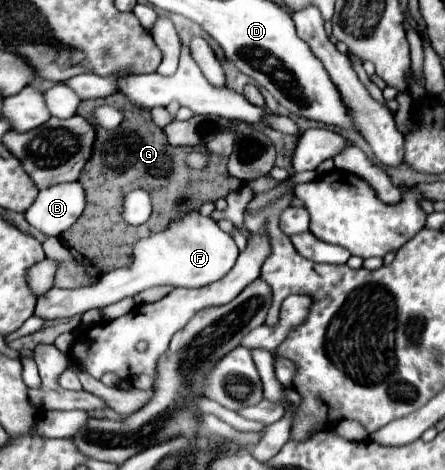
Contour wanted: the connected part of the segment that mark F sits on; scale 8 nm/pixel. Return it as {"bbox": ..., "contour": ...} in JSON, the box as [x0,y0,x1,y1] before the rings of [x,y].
{"bbox":[34,210,238,320],"contour":[[[188,210],[184,212],[182,218],[172,220],[166,230],[138,240],[134,244],[132,256],[134,258],[128,266],[102,274],[100,280],[90,286],[74,290],[52,288],[52,292],[46,292],[46,296],[42,296],[42,300],[36,302],[34,316],[44,320],[82,316],[92,308],[104,308],[116,304],[124,298],[136,296],[138,292],[154,286],[182,286],[182,288],[208,286],[220,280],[224,274],[228,274],[228,270],[234,266],[238,258],[238,246],[232,236],[220,230],[214,218],[202,216],[200,210]]]}

